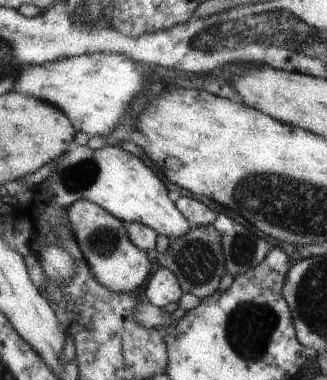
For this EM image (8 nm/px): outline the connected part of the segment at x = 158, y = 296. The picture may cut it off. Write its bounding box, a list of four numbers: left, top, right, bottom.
[144,266,184,308]

